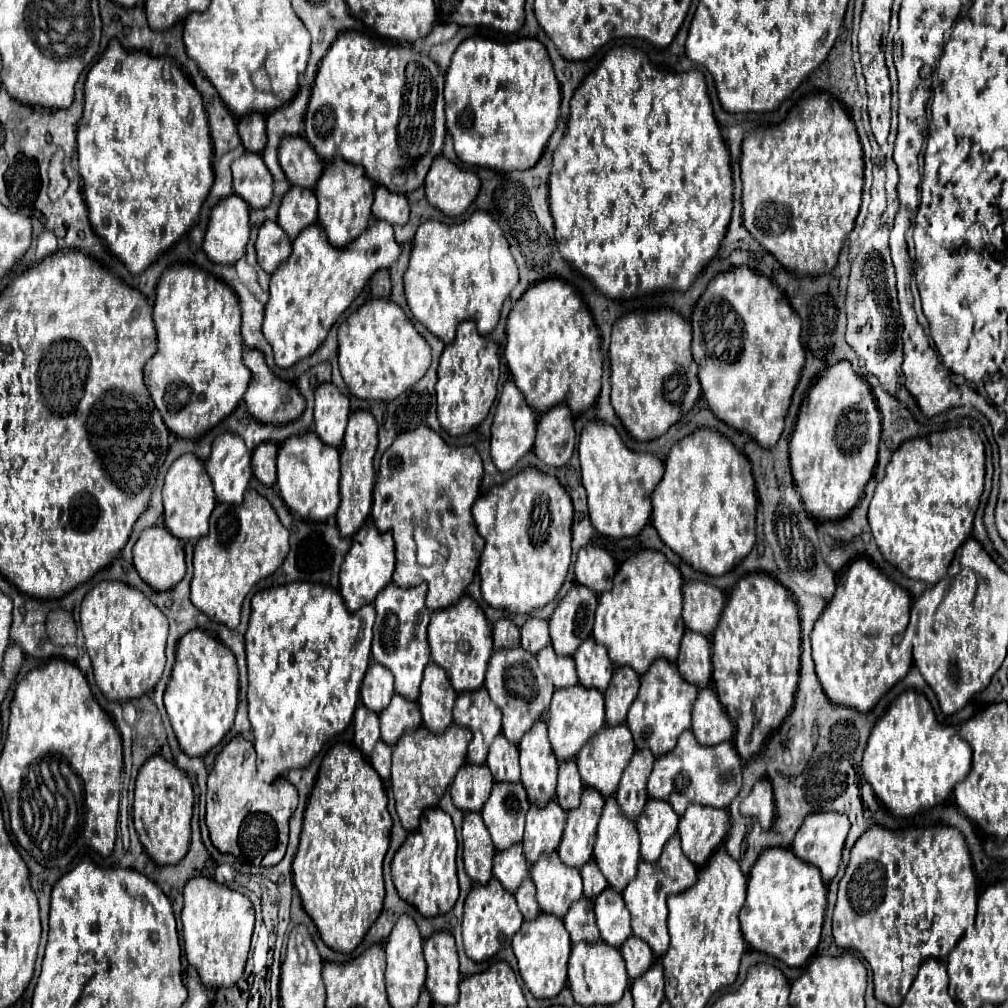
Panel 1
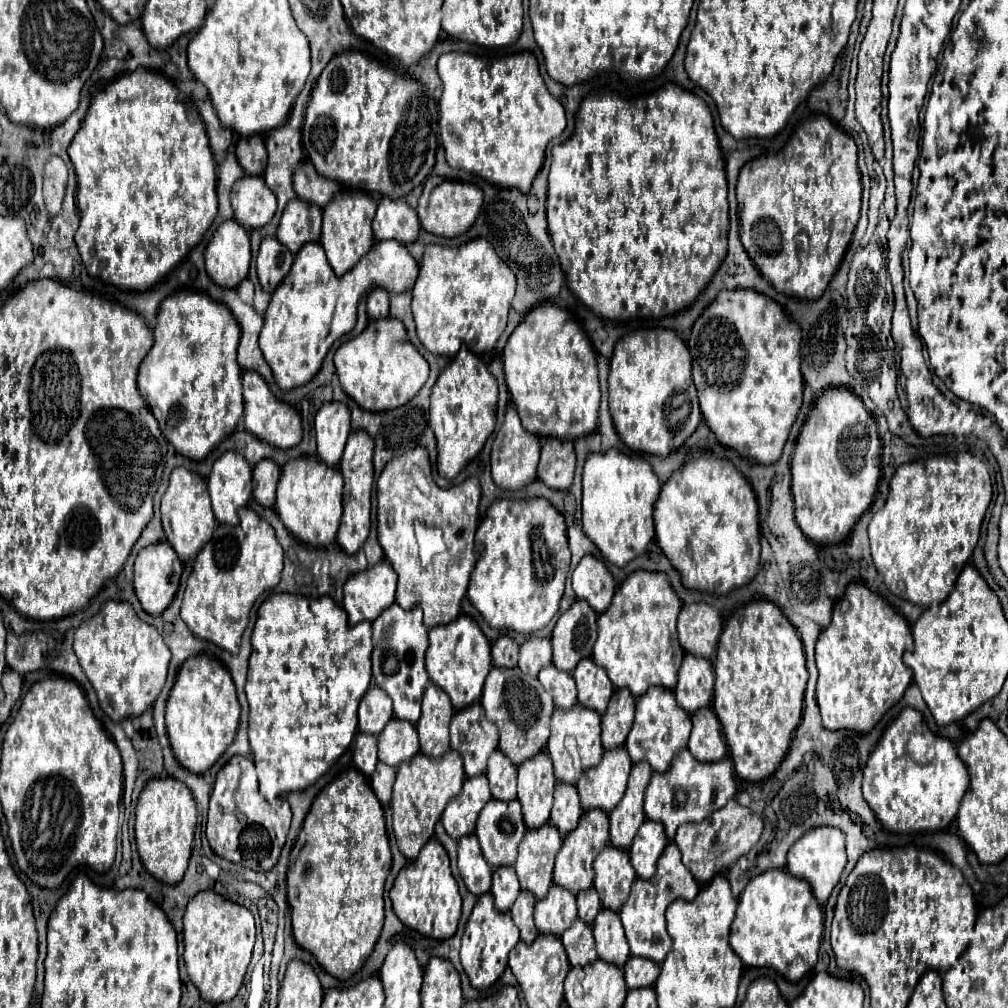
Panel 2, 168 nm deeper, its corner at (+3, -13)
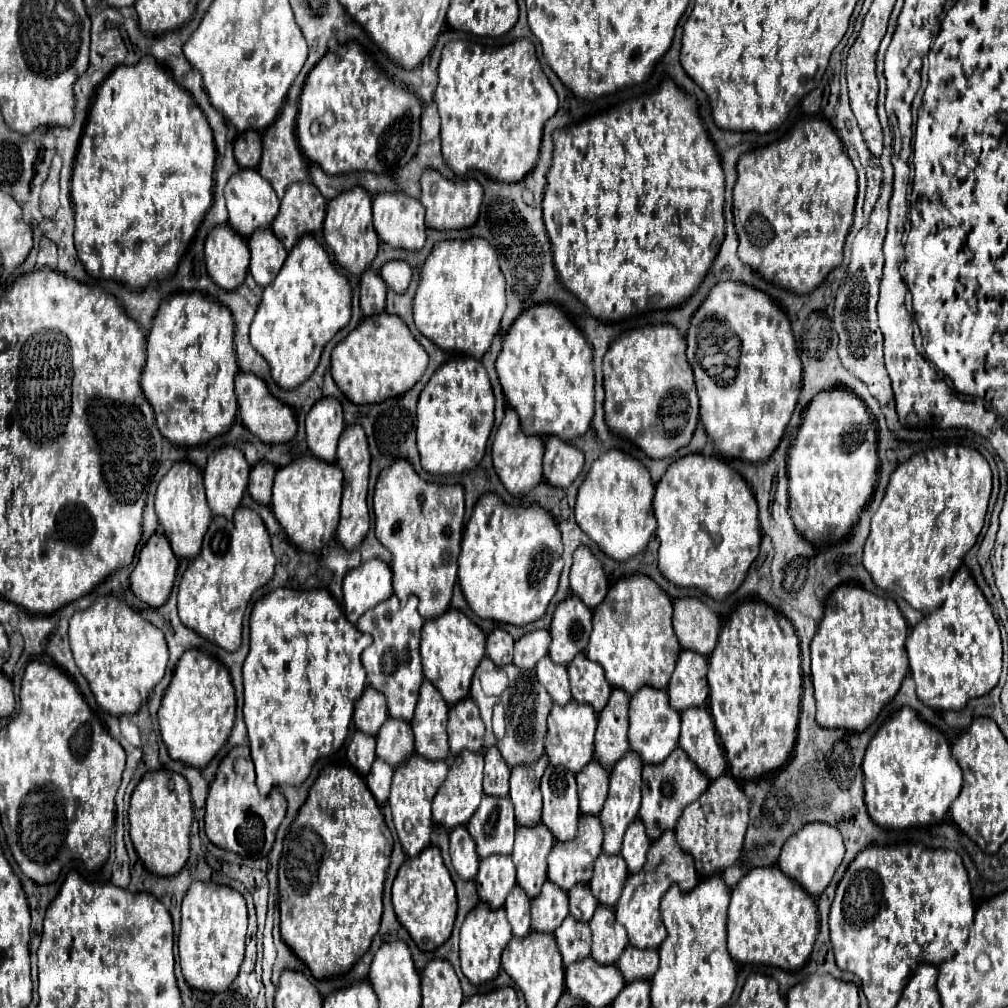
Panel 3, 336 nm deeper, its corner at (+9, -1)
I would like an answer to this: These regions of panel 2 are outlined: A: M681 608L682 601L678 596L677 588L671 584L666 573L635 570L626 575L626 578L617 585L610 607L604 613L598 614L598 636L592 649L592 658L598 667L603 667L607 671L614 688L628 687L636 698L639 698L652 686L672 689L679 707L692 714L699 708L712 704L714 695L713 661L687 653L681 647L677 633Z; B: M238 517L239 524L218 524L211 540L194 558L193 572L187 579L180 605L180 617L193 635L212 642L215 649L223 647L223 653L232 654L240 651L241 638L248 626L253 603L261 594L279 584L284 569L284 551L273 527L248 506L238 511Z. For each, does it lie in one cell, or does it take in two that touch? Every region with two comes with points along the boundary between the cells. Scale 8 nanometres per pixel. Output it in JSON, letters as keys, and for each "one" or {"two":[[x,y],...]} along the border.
{"A":{"two":[[685,651],[677,671],[677,681],[673,687],[674,689]]},"B":"one"}

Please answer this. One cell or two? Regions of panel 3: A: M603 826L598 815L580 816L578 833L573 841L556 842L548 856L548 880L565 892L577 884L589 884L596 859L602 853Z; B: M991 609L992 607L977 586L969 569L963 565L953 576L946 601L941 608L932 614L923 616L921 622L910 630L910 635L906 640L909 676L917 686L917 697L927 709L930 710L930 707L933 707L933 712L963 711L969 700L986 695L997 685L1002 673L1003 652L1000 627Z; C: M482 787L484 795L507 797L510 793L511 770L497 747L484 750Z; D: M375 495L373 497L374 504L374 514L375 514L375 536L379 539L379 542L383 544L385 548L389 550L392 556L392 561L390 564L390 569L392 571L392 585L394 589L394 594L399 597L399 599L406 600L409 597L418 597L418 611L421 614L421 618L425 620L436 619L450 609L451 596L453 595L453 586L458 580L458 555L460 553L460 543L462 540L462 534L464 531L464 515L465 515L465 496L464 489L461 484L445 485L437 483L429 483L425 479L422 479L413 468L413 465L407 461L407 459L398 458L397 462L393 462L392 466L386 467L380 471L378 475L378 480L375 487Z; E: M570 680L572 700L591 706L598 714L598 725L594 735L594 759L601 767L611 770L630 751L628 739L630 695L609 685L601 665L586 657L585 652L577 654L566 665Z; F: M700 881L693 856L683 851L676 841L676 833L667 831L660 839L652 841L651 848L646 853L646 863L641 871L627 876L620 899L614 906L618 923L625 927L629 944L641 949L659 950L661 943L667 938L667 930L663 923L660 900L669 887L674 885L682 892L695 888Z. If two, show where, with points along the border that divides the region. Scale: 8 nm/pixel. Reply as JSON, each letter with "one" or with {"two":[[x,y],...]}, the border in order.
{"A":"one","B":"one","C":"one","D":"one","E":{"two":[[614,688],[606,705],[599,714]]},"F":"one"}

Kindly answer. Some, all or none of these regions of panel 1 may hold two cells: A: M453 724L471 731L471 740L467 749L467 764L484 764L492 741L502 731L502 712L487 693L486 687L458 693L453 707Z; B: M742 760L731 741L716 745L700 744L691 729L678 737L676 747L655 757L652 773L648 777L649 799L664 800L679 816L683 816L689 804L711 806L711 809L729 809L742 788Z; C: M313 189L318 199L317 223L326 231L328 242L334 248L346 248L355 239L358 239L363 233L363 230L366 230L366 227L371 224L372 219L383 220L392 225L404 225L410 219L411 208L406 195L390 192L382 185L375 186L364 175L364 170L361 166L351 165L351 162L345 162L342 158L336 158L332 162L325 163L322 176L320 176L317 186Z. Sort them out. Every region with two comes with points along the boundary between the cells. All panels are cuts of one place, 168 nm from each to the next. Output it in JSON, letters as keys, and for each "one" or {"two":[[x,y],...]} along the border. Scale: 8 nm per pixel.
{"A":"one","B":"one","C":{"two":[[376,186],[370,206],[372,218]]}}

